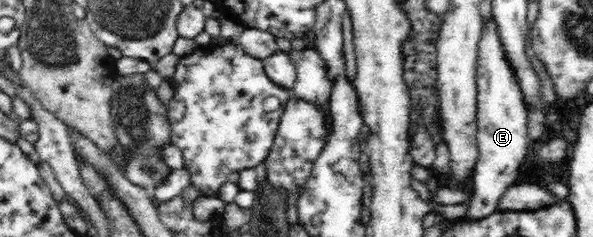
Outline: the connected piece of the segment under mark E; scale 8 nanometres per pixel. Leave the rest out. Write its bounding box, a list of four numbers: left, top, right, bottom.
[464,16,528,221]

